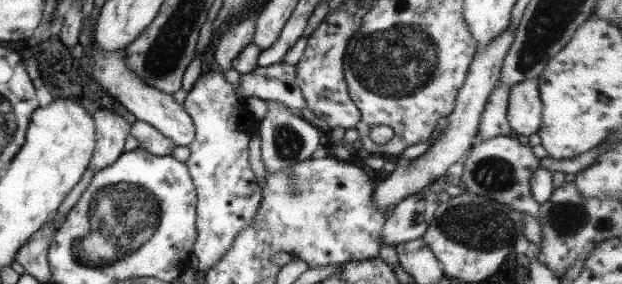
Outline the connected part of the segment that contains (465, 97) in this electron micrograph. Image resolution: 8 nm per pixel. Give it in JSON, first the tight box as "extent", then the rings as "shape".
{"extent":[373,22,513,215],"shape":[[[510,22],[508,26],[503,28],[498,36],[495,36],[492,40],[489,40],[487,45],[480,47],[473,54],[470,64],[467,66],[464,82],[458,89],[452,112],[447,116],[447,127],[442,130],[442,133],[435,139],[433,144],[430,144],[427,151],[421,156],[414,160],[410,160],[410,163],[406,167],[396,166],[395,170],[388,175],[382,182],[374,184],[373,199],[376,201],[376,208],[380,210],[380,214],[385,215],[389,205],[396,206],[399,200],[404,197],[412,196],[415,192],[425,189],[430,182],[434,182],[438,179],[441,181],[445,177],[448,168],[461,160],[462,156],[465,156],[466,152],[472,147],[472,140],[476,136],[478,128],[480,113],[483,112],[484,105],[486,104],[488,95],[493,89],[493,86],[497,83],[497,78],[500,74],[500,65],[502,64],[502,57],[506,54],[508,48],[510,48],[511,42],[513,41],[513,32],[511,31]]]}

